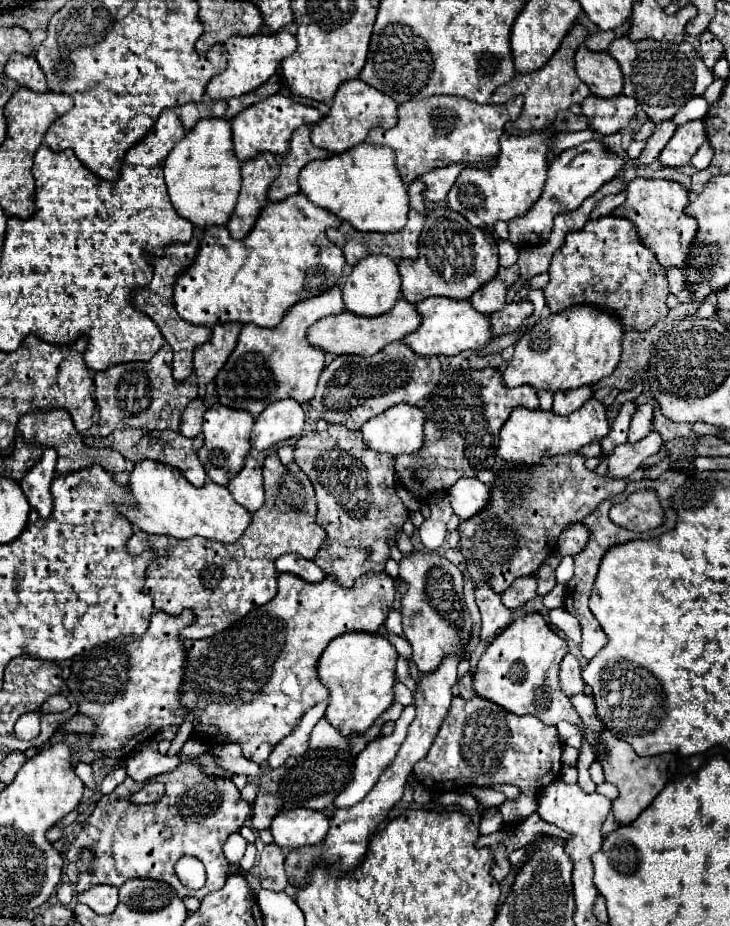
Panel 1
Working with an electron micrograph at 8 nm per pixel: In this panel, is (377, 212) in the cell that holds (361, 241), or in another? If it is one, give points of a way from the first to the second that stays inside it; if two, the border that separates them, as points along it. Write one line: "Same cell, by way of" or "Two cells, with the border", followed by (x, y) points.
Two cells, with the border (342, 221), (348, 222), (359, 232), (378, 232), (383, 234), (400, 232), (408, 222), (410, 198), (407, 186)

